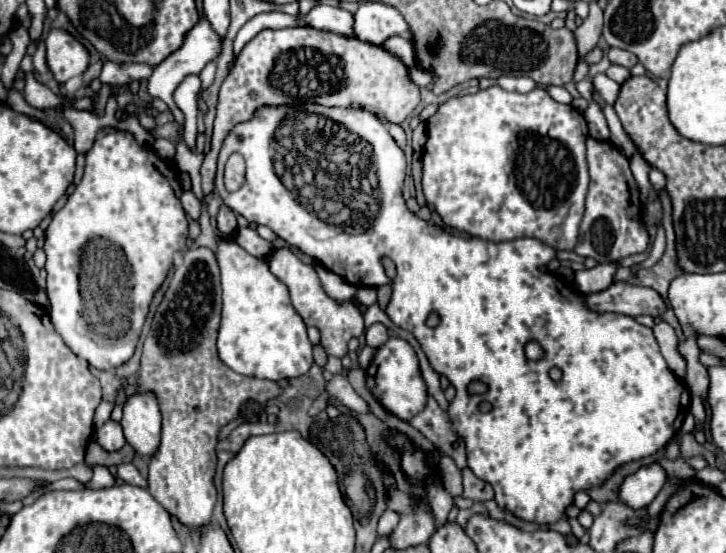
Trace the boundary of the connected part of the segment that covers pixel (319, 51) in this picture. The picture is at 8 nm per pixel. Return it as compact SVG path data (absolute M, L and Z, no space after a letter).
M288 27L288 29L276 29L276 31L264 29L244 45L228 77L222 83L218 113L214 121L212 151L206 153L200 169L202 193L208 195L214 189L218 147L222 145L222 139L228 135L230 127L250 119L260 105L300 105L300 103L318 103L326 107L362 107L388 123L402 123L420 103L420 89L410 79L408 67L394 53L386 51L380 45L364 43L356 37L342 37L336 33L318 31L314 27Z

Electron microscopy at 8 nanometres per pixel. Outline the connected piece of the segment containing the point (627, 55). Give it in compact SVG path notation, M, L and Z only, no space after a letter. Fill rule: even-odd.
M610 49L608 51L608 57L612 63L618 63L618 65L624 65L628 69L632 69L636 63L638 63L638 57L630 51L624 51L624 49Z

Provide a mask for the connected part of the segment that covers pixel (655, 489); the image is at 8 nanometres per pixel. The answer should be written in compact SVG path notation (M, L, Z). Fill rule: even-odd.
M658 463L646 465L640 471L636 471L634 475L624 479L620 487L620 499L634 509L648 507L654 501L654 497L660 493L660 489L664 487L666 479L668 475L662 469L662 465Z

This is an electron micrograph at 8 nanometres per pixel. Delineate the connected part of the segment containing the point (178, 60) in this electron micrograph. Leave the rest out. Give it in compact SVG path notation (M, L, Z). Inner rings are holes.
M202 17L202 19L188 31L188 35L186 35L186 39L184 39L184 45L182 45L178 51L174 51L172 55L168 55L168 57L154 69L154 73L152 73L150 79L148 79L148 91L150 91L150 95L152 95L152 97L160 97L162 101L167 103L170 111L174 115L180 132L184 131L185 120L184 114L174 102L174 89L180 85L180 81L182 81L186 75L198 75L198 73L204 69L206 63L216 61L218 55L220 55L220 51L222 51L222 37L210 27L210 23L206 21L206 17Z

